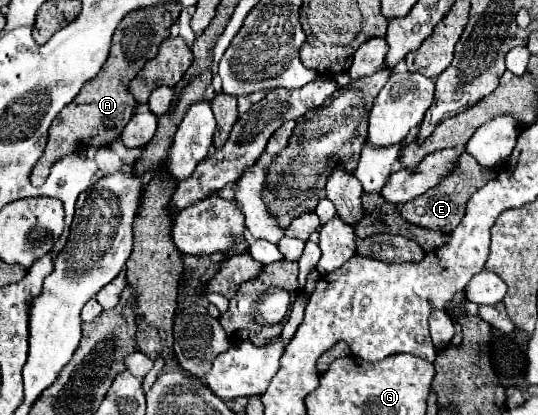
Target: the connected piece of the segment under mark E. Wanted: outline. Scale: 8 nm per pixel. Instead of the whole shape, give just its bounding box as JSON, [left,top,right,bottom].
[402,152,498,234]

